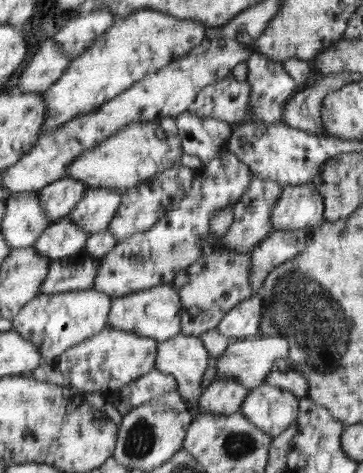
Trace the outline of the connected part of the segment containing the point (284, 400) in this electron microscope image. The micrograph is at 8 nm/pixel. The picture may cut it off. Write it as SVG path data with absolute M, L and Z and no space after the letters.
M262 382L249 390L241 405L242 415L272 439L298 419L298 399L290 390Z

